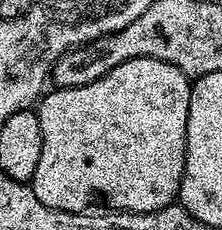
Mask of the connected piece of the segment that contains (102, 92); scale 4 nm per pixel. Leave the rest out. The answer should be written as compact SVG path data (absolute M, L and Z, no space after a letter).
M132 59L131 61L123 61L119 65L115 65L115 69L111 69L103 77L99 77L87 85L53 89L48 93L42 94L35 107L39 129L41 130L39 165L35 168L35 173L31 180L35 197L39 197L39 201L43 201L43 205L47 205L56 211L88 212L98 205L114 211L158 211L170 206L178 198L181 190L183 169L185 168L187 113L189 112L189 102L191 101L190 86L190 76L184 75L180 69L167 61L159 61L158 59Z

